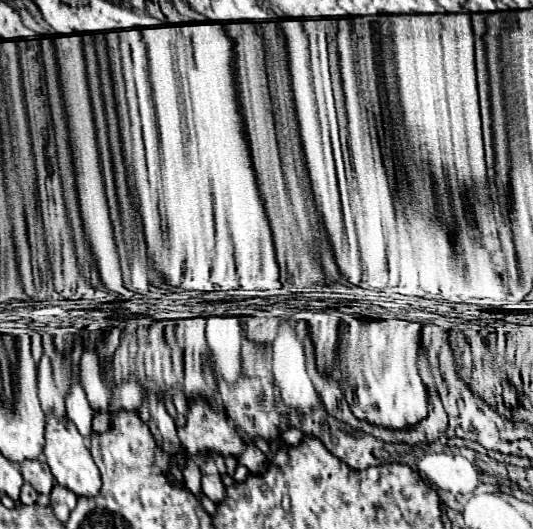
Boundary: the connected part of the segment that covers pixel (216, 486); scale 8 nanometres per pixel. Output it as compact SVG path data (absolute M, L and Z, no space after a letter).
M203 474L203 478L201 478L201 488L203 488L203 494L205 494L207 498L211 498L213 502L221 502L221 500L223 500L225 486L223 486L223 482L221 482L219 476Z

